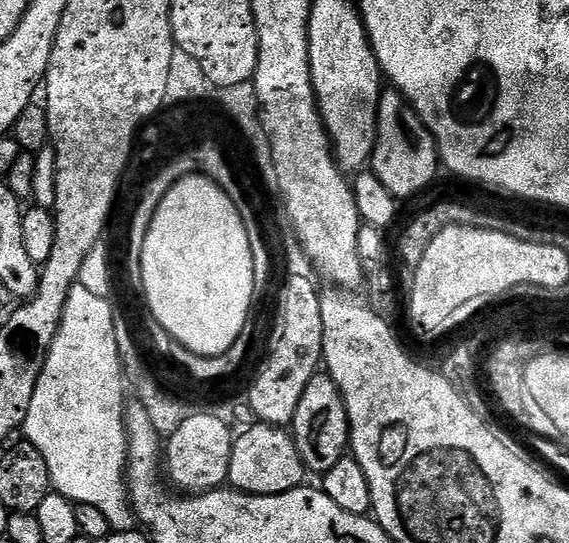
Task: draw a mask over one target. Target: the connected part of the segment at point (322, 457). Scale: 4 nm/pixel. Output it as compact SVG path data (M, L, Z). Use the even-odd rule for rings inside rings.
M320 372L309 380L309 388L305 388L305 396L301 396L301 404L297 404L297 412L293 423L295 447L301 456L304 467L316 476L322 476L337 464L348 453L351 441L351 425L345 408L345 400L337 388L331 375Z

